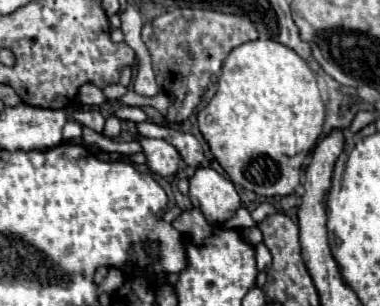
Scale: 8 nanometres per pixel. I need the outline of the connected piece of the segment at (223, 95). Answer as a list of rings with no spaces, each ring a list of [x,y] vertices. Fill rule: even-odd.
[[[271,39],[243,43],[227,55],[219,77],[219,89],[211,103],[197,115],[199,131],[229,179],[235,185],[265,197],[295,193],[301,181],[301,167],[323,131],[323,121],[325,103],[317,89],[315,73],[293,49]]]

